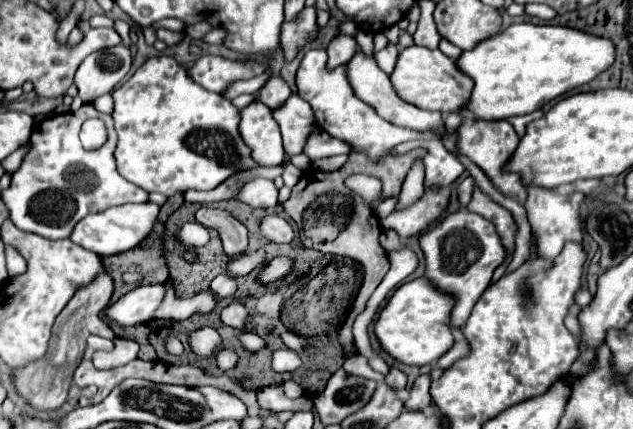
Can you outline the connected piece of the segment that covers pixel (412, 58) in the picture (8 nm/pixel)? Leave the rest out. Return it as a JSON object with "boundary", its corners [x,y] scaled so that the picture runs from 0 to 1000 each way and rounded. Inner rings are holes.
{"boundary":[[[651,105],[632,119],[626,161],[616,175],[616,184],[635,231],[641,231],[645,240],[654,240],[657,249],[667,249],[676,259],[695,259],[695,263],[730,259],[742,235],[742,217],[749,203],[749,189],[724,161],[717,138],[705,133],[695,114],[682,119],[660,105]]]}

